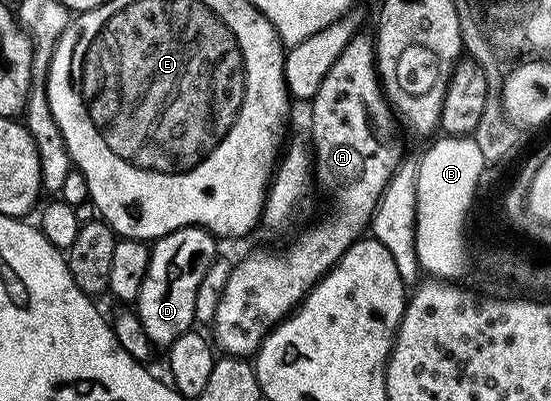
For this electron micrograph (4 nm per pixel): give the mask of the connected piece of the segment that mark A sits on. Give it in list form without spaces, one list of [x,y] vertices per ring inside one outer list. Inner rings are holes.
[[[366,35],[355,36],[351,39],[351,43],[347,43],[347,47],[343,47],[343,55],[339,55],[339,59],[335,59],[335,63],[331,66],[331,71],[327,71],[327,75],[323,78],[323,83],[319,86],[319,91],[315,91],[312,102],[308,106],[308,109],[310,108],[309,133],[313,136],[313,141],[311,140],[311,152],[315,158],[315,177],[318,182],[321,180],[322,187],[329,192],[329,197],[333,200],[333,210],[331,210],[322,221],[317,221],[310,229],[303,230],[286,249],[257,249],[254,253],[247,254],[238,265],[236,262],[236,264],[230,268],[229,274],[227,275],[227,287],[223,287],[223,295],[219,299],[219,307],[215,307],[215,315],[211,322],[211,328],[213,328],[213,333],[211,332],[212,344],[216,346],[222,354],[246,359],[252,358],[254,354],[256,354],[257,348],[261,346],[261,340],[269,334],[269,330],[272,329],[273,326],[278,325],[279,322],[284,321],[285,318],[305,300],[305,296],[313,290],[314,285],[337,264],[337,260],[339,260],[355,242],[362,240],[364,233],[361,232],[363,232],[364,229],[366,232],[366,230],[370,228],[373,214],[377,209],[377,204],[380,202],[384,189],[387,188],[389,180],[393,177],[393,173],[396,172],[398,165],[403,161],[400,143],[397,141],[381,141],[379,135],[385,134],[386,131],[391,130],[393,127],[392,123],[388,121],[391,115],[391,106],[389,102],[385,100],[385,94],[381,87],[381,78],[377,75],[377,50],[375,48],[374,38],[372,36],[365,36]],[[373,117],[377,117],[377,131],[379,134],[373,130]]]

